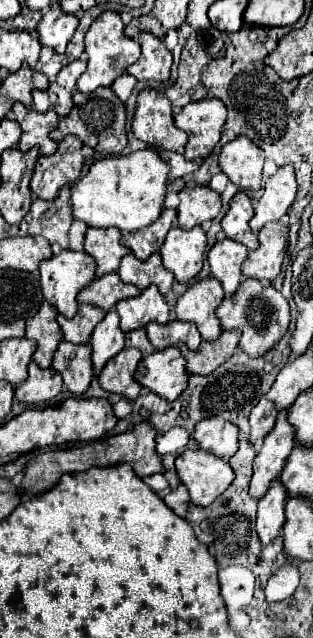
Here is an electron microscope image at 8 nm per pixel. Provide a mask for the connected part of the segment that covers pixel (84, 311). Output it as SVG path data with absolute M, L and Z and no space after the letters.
M80 304L74 318L68 320L64 316L58 316L58 324L62 328L64 340L72 342L72 344L88 344L94 326L104 318L104 314L106 312L100 310L98 306Z

